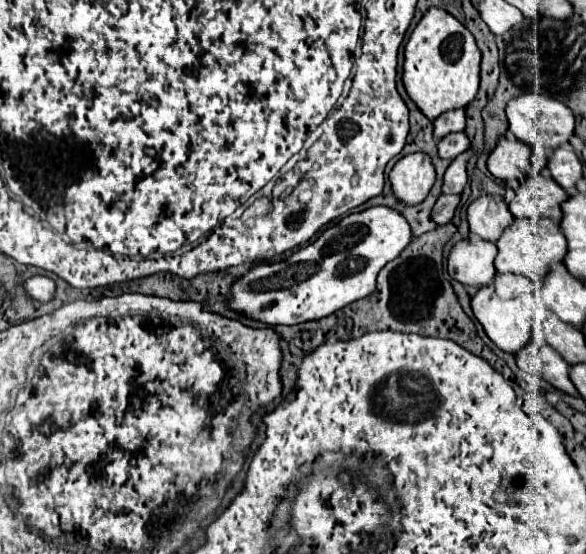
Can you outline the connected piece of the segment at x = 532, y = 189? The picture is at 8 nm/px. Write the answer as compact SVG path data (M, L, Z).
M532 171L510 201L510 211L516 219L548 217L556 223L562 219L562 203L568 199L566 191L550 177Z

